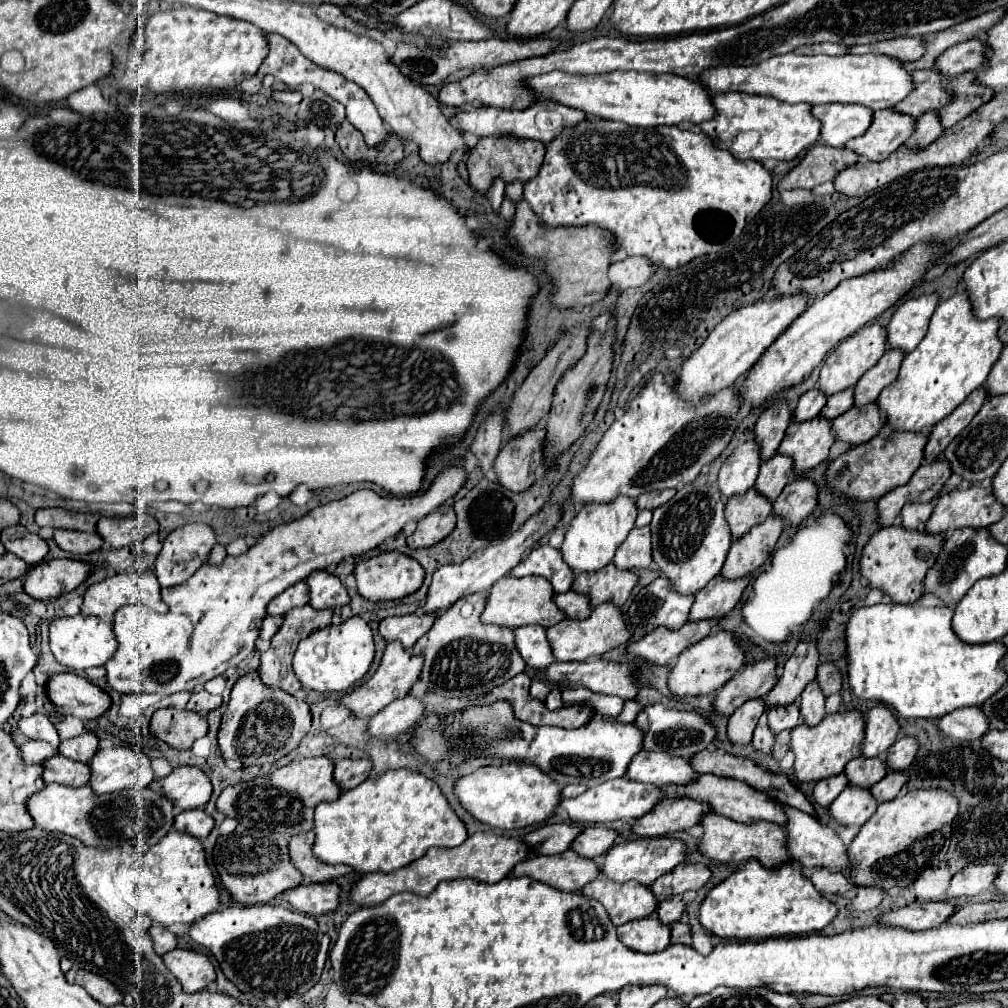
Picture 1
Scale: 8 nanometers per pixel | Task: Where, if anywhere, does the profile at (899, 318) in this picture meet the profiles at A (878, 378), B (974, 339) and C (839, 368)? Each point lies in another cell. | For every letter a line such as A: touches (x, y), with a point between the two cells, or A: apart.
A: touches (899, 349)
B: touches (927, 328)
C: touches (886, 339)

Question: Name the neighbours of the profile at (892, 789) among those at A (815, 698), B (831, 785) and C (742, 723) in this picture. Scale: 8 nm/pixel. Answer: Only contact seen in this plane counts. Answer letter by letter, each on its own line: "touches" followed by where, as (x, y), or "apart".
A: apart
B: apart
C: apart

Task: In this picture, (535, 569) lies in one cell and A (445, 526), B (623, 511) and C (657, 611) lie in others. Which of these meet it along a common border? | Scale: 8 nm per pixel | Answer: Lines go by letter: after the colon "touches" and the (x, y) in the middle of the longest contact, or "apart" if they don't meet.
A: apart
B: touches (567, 563)
C: apart

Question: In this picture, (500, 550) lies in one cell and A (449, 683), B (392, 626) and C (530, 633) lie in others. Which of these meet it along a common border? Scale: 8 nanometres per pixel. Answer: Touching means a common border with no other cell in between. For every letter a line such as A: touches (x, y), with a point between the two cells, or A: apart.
A: touches (462, 597)
B: touches (429, 612)
C: apart

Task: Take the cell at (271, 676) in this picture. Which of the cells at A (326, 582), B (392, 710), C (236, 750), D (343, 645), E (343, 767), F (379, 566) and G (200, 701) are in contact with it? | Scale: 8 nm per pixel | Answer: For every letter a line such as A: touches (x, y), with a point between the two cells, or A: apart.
A: touches (319, 610)
B: apart
C: touches (271, 686)
D: touches (295, 652)
E: apart
F: apart
G: apart

